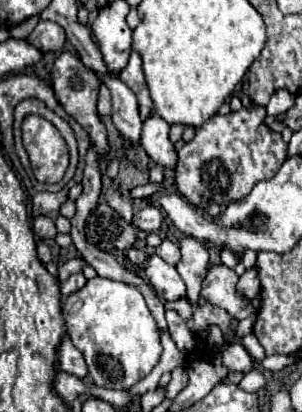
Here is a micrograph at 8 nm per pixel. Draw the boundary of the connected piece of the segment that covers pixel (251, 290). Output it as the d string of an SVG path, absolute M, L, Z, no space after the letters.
M256 269L246 271L246 273L238 279L238 291L240 291L242 295L246 295L248 299L258 297L258 293L260 293L260 281L258 281L258 277L256 277Z

